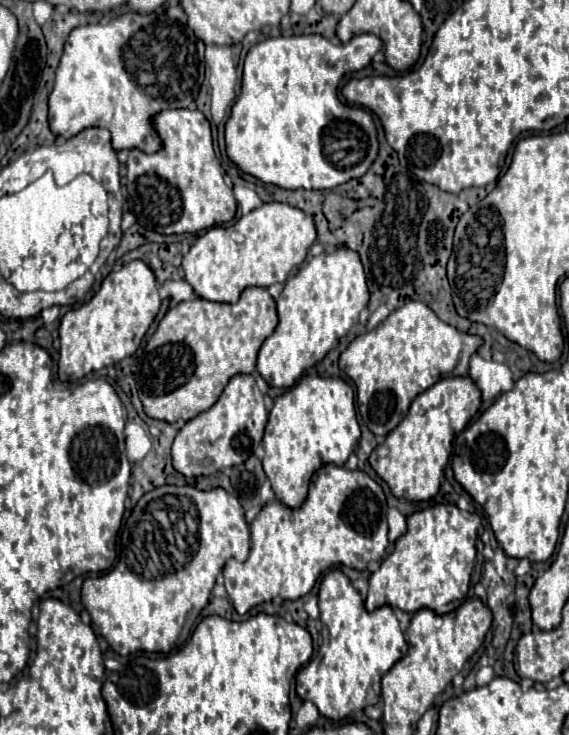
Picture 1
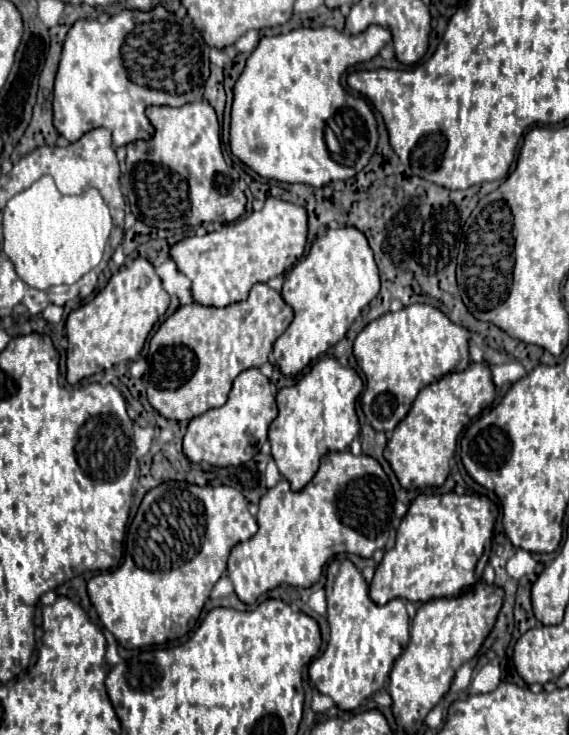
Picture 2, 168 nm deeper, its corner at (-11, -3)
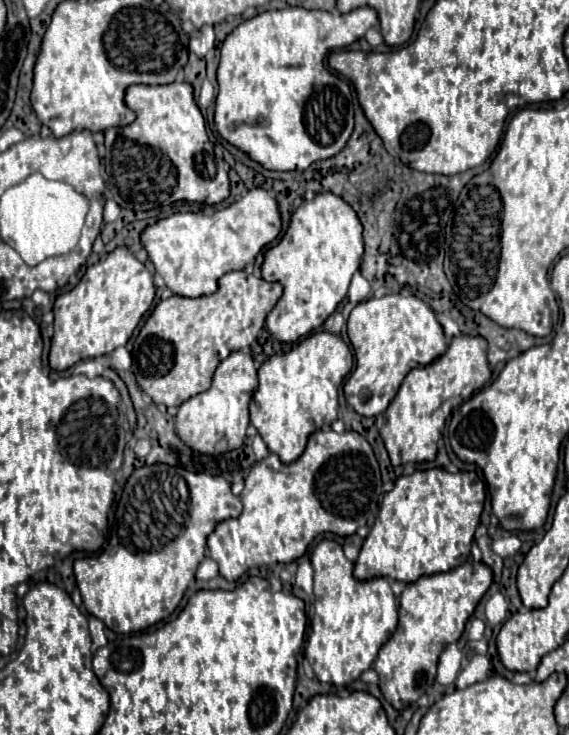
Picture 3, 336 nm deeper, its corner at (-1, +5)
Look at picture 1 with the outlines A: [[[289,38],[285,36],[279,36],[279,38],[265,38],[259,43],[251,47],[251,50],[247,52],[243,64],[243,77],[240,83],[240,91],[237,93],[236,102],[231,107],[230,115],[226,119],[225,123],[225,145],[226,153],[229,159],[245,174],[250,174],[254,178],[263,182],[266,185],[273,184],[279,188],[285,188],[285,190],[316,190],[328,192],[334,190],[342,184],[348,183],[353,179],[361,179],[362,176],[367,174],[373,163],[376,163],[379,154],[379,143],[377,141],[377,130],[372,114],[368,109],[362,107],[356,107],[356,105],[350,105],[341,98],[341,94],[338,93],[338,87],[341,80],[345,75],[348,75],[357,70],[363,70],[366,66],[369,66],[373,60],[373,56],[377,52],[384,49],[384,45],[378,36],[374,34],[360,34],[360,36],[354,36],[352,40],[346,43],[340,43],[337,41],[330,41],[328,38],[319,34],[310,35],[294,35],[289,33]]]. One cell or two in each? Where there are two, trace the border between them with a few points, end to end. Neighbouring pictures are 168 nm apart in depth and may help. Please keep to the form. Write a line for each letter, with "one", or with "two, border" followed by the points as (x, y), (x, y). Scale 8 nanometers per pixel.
A: one

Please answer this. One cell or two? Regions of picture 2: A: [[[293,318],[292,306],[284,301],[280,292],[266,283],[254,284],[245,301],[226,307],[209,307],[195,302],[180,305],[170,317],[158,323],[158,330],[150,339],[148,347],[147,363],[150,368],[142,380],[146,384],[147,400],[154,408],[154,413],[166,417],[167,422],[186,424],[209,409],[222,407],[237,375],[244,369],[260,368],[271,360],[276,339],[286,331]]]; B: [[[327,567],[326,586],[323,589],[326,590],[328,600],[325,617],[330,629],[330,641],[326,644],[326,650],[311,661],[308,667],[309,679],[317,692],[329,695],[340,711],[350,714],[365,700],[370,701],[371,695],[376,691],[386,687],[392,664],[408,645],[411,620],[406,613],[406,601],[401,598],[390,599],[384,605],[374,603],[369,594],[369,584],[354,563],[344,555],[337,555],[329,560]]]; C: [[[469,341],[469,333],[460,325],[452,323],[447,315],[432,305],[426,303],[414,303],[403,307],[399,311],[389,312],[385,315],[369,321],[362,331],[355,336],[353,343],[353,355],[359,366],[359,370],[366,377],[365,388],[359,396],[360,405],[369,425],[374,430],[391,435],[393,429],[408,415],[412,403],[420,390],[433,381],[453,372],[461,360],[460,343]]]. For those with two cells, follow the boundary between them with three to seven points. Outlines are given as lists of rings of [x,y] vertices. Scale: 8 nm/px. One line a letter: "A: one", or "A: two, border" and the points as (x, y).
A: one
B: one
C: one

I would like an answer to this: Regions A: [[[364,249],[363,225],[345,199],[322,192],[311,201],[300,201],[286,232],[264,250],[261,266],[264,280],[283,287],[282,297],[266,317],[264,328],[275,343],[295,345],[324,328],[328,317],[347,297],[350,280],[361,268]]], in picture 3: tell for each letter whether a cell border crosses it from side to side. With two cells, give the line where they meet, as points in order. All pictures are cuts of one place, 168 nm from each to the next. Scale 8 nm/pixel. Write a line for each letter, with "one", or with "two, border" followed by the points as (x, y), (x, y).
A: one

